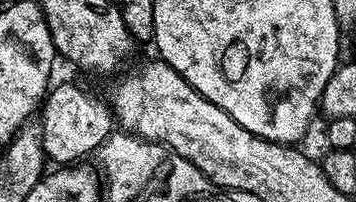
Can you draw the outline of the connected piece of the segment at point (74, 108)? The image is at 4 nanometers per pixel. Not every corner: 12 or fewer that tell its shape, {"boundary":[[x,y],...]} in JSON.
{"boundary":[[80,86],[49,89],[39,111],[45,159],[76,164],[114,130]]}

